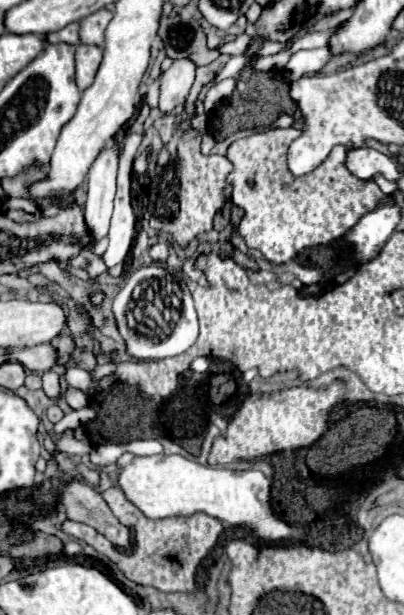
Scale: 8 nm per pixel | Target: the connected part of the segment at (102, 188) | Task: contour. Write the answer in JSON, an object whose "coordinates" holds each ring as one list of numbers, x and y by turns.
{"coordinates":[[110,142,100,150,92,168,88,170,88,198,84,206,84,218,94,242,106,236,110,228,112,202,116,194,116,170,118,170,120,146]]}

